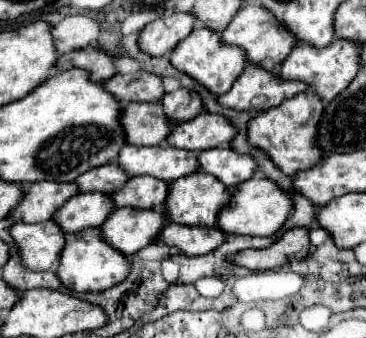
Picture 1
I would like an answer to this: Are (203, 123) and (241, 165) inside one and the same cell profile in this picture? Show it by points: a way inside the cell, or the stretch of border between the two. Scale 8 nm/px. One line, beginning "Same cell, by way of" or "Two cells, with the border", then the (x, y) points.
Two cells, with the border (197, 153), (212, 148), (221, 148), (228, 146)

